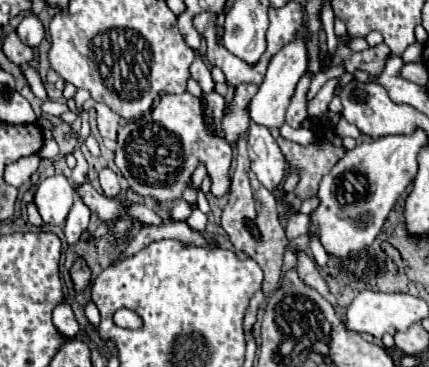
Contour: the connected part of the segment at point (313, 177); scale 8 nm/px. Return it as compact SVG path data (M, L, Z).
M307 118L305 124L301 124L301 128L315 132L315 140L311 144L301 146L285 138L277 138L277 142L287 158L289 172L299 176L295 196L299 200L309 200L317 196L321 176L329 174L331 168L337 164L337 160L345 156L345 148L331 144L323 134L323 124L319 124L313 118Z

